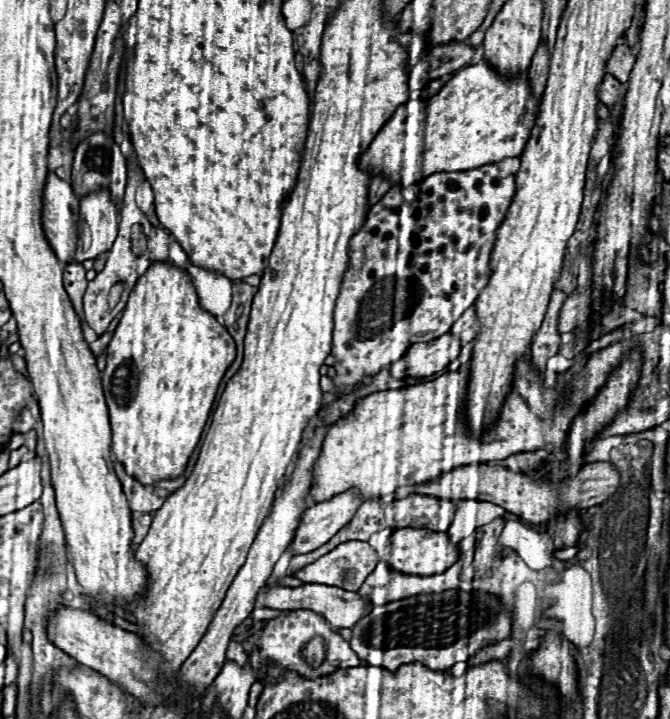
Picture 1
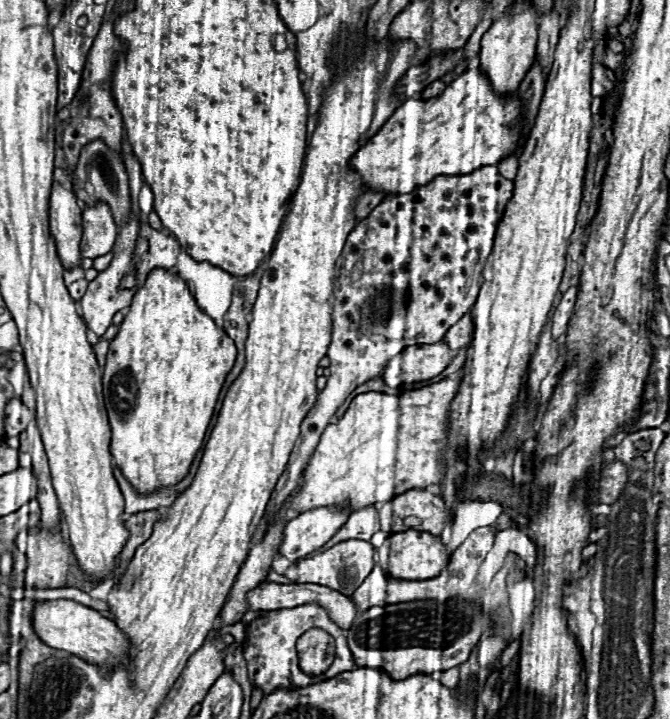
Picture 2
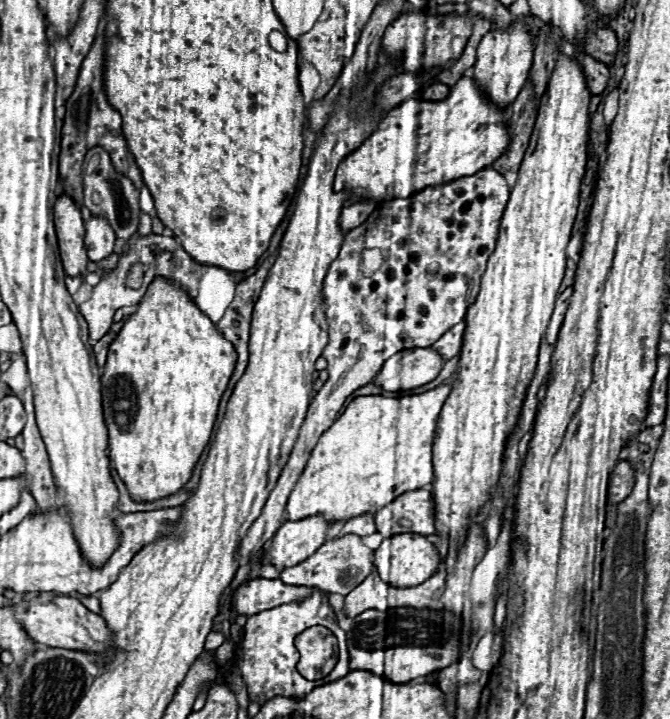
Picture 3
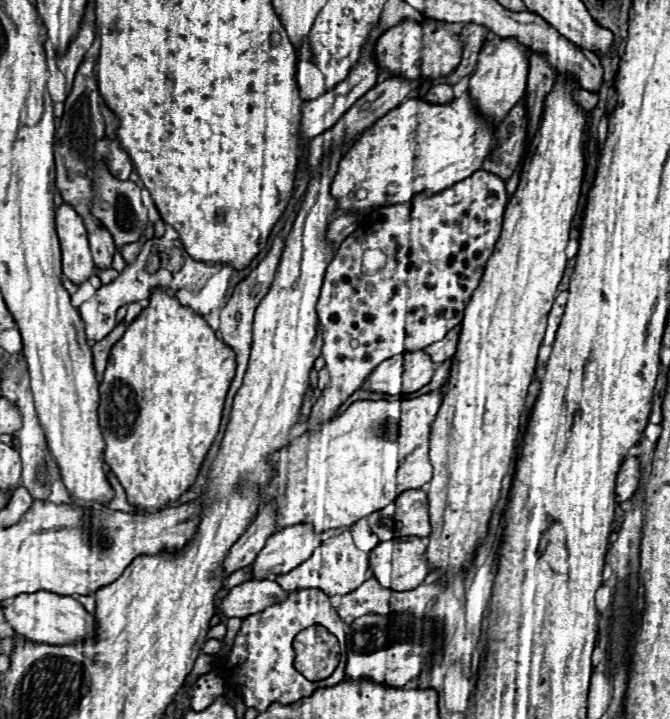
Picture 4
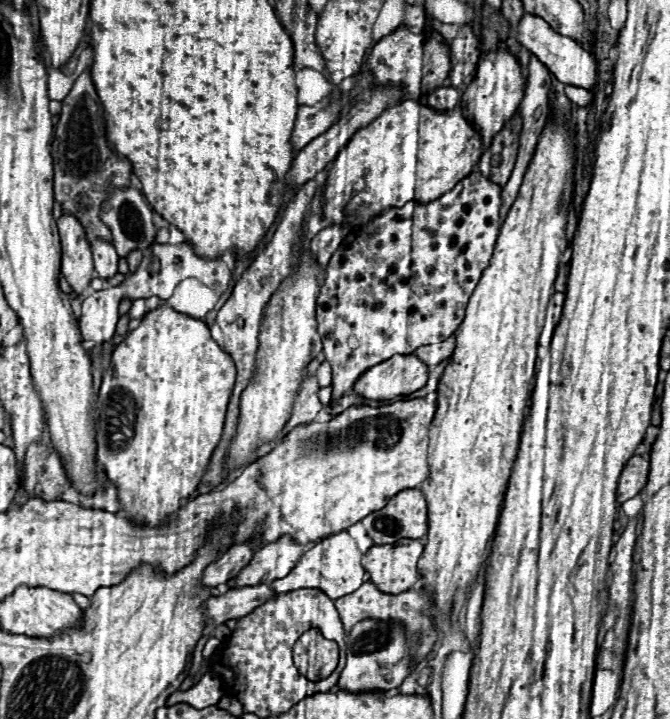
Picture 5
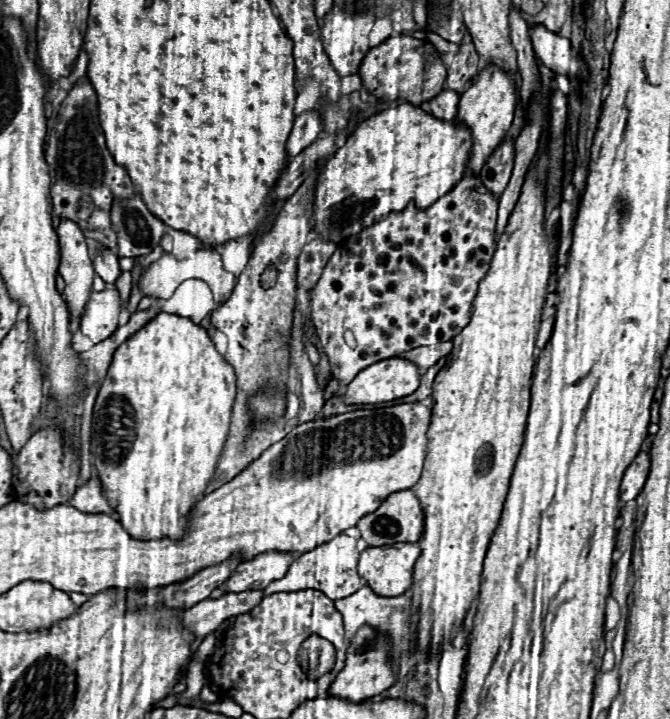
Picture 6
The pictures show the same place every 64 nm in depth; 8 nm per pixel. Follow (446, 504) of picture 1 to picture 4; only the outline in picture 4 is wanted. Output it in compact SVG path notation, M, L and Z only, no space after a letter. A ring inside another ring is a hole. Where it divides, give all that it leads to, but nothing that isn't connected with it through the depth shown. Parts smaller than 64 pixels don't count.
M406 490L396 500L367 517L368 526L380 541L391 541L400 536L426 538L430 534L428 522L428 500L426 494L418 490ZM394 518L394 529L375 526L383 519Z

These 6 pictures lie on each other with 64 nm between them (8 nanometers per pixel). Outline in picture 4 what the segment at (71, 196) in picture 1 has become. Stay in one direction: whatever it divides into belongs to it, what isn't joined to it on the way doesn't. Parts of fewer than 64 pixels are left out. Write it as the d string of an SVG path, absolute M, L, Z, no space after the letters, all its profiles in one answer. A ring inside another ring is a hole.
M62 204L56 212L56 230L62 244L62 272L68 280L80 286L94 274L94 262L82 218L68 204Z

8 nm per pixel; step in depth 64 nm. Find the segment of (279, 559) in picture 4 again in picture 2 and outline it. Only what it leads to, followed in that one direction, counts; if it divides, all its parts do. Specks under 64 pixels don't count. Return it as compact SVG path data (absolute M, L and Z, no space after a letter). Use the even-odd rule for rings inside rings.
M316 508L292 518L284 526L278 556L288 558L290 562L306 558L336 534L338 526L346 522L348 514L348 508Z

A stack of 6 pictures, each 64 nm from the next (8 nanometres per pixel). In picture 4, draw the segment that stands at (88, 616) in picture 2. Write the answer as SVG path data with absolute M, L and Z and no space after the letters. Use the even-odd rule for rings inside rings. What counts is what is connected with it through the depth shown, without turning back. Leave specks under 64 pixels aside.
M38 590L32 594L18 594L12 600L4 600L2 604L4 616L8 624L16 630L18 636L24 636L32 642L42 644L68 644L78 642L96 632L96 622L90 616L90 612L84 610L84 606L72 598L72 596L60 596L48 590Z

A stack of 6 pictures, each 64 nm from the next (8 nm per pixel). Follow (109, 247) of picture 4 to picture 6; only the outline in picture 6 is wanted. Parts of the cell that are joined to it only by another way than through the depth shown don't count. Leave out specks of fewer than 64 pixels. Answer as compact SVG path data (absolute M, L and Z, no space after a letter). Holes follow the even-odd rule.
M104 250L102 254L98 254L94 258L94 270L108 286L112 286L118 280L118 276L122 274L122 270L118 266L118 256L112 250Z

